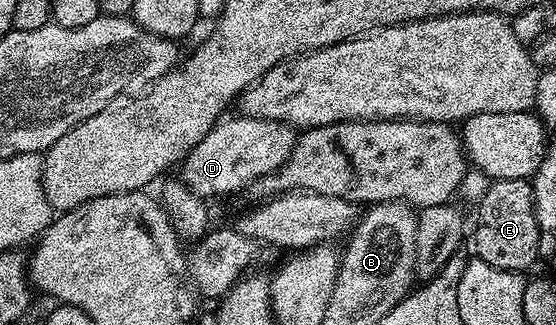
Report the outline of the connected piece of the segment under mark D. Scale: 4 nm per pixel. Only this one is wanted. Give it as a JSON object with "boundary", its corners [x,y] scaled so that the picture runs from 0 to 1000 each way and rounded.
{"boundary":[[[433,351],[424,363],[415,360],[388,375],[385,394],[342,462],[326,502],[322,542],[336,575],[367,615],[423,591],[477,538],[495,532],[531,449],[532,403],[511,375],[441,363]]]}

